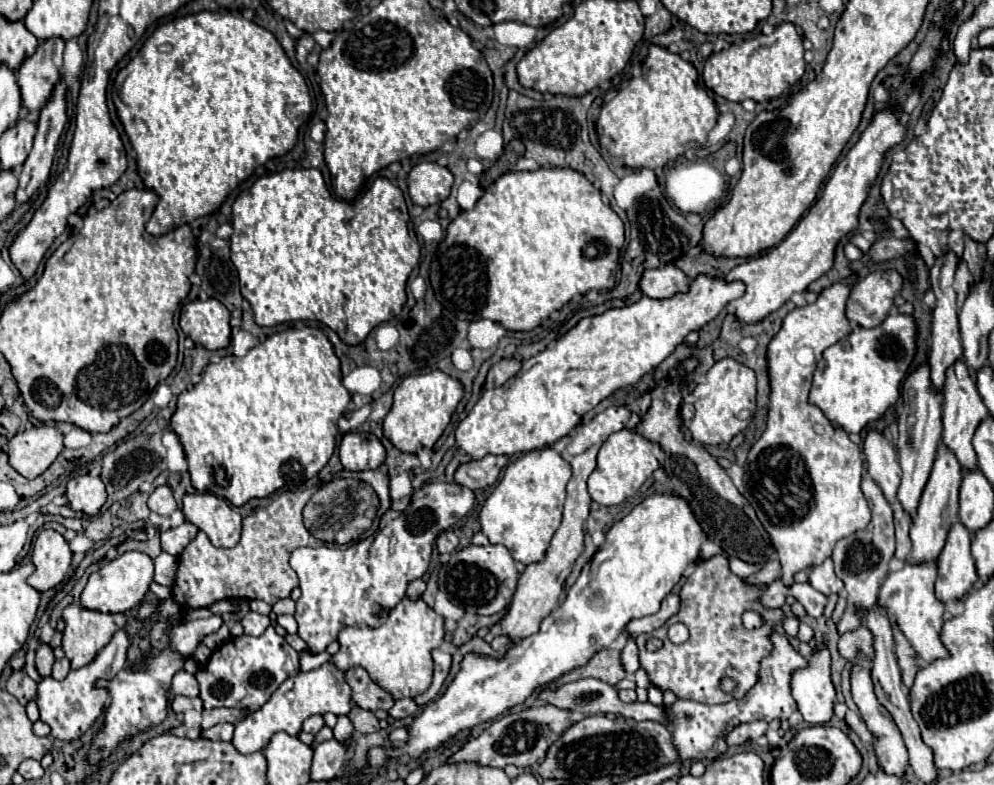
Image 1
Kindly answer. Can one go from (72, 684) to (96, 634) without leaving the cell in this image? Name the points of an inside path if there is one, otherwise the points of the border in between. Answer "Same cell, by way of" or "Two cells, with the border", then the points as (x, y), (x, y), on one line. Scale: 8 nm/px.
Two cells, with the border (72, 670), (81, 669), (81, 667), (89, 665), (91, 661), (95, 660), (99, 651), (111, 641), (115, 633), (125, 630)

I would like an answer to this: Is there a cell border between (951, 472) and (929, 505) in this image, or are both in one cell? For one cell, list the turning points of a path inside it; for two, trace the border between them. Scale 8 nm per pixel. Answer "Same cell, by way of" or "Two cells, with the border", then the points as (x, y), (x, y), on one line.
Same cell, by way of (939, 489)

